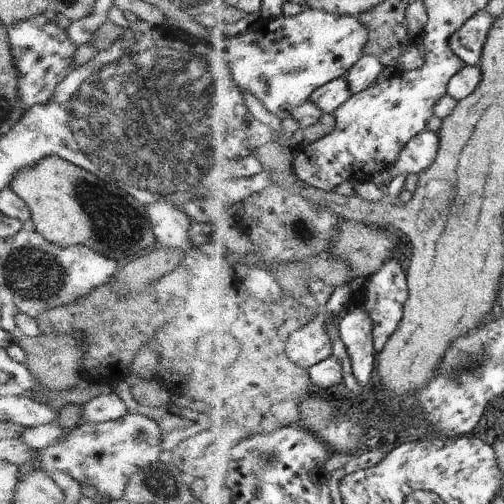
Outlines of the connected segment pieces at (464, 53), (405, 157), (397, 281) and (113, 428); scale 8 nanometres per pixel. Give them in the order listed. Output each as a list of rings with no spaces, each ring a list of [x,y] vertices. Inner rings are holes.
[[[484,9],[468,19],[461,28],[460,33],[453,36],[450,46],[458,56],[462,57],[466,65],[477,66],[481,62],[482,51],[489,40],[492,30],[493,16]]]
[[[429,129],[410,140],[402,151],[398,162],[390,168],[392,176],[406,176],[412,173],[419,174],[430,168],[438,158],[440,150],[440,135]]]
[[[390,258],[376,274],[367,278],[364,296],[355,295],[355,302],[361,303],[362,308],[366,308],[374,320],[374,344],[376,344],[376,354],[385,351],[389,340],[398,332],[401,322],[405,319],[405,308],[410,298],[408,270],[400,264],[398,258]]]
[[[129,412],[118,420],[82,423],[70,430],[64,440],[37,450],[33,465],[51,477],[57,472],[70,474],[80,484],[94,487],[106,500],[115,501],[122,499],[130,476],[158,461],[162,451],[160,425],[146,415]]]

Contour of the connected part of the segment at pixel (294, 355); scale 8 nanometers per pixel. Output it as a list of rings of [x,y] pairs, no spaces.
[[[320,309],[310,324],[290,337],[288,355],[296,365],[311,369],[334,356],[334,342],[328,334],[328,322],[328,312]]]

